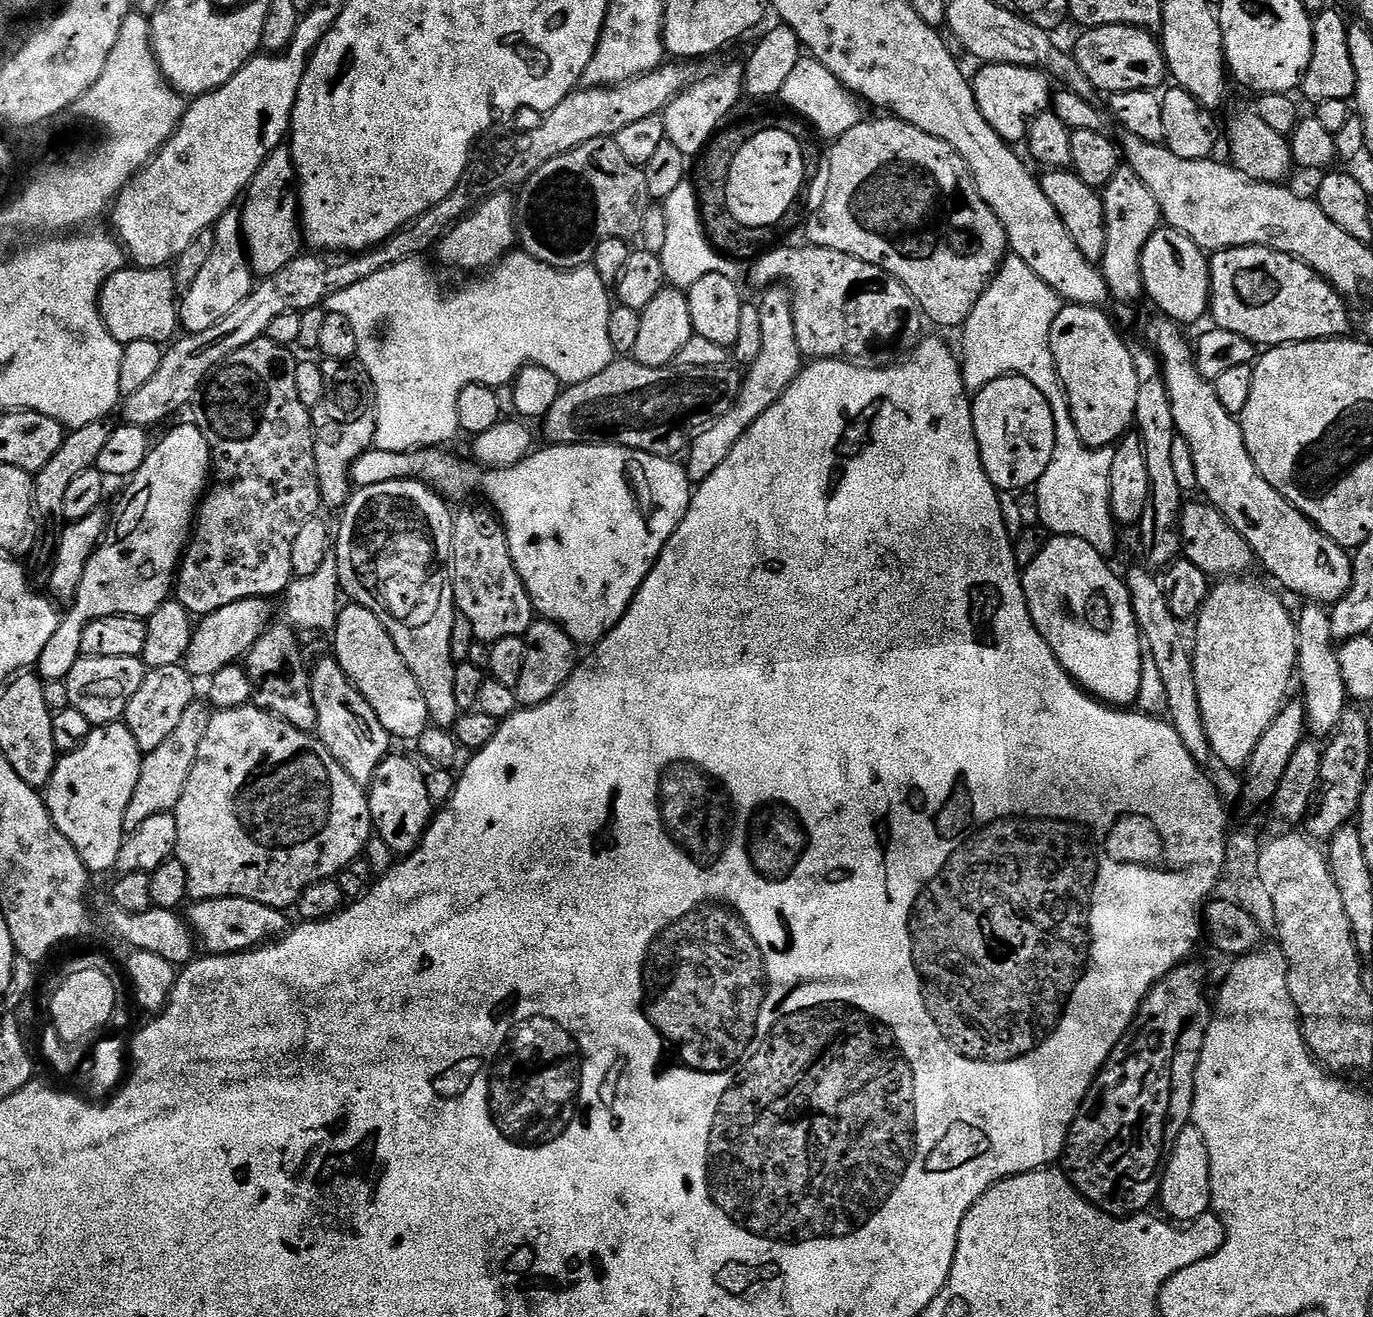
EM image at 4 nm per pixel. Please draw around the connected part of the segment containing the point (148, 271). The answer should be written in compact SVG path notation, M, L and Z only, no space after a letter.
M125 266L104 283L104 288L100 291L100 313L106 330L110 330L119 344L154 342L161 346L167 345L178 332L178 287L175 271L168 266Z

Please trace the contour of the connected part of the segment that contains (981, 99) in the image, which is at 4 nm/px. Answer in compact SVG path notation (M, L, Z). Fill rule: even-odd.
M984 64L981 69L976 80L974 76L971 81L971 86L974 90L974 98L978 102L978 110L982 110L982 118L986 118L986 122L990 122L990 126L994 126L994 130L1003 140L1009 142L1023 141L1028 134L1028 125L1032 123L1034 117L1041 110L1049 107L1054 96L1053 81L1047 72L1039 68L1023 68L1013 64Z

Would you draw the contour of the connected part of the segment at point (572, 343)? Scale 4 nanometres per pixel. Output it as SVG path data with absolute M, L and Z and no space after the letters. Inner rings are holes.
M516 250L505 256L487 274L481 275L479 278L469 279L472 281L465 288L460 288L457 292L443 292L439 282L436 281L435 274L428 269L426 261L427 259L417 258L398 262L394 266L386 266L386 270L378 270L378 274L370 274L370 278L362 278L362 282L354 282L354 286L346 286L346 290L338 290L338 294L330 294L330 298L326 298L326 302L322 306L325 313L342 314L342 318L346 318L350 322L350 327L354 329L354 335L358 338L356 355L359 363L363 364L370 374L372 385L376 391L375 447L379 451L414 452L418 448L444 446L447 440L454 439L460 432L458 394L462 394L462 390L471 384L511 385L522 369L528 365L536 365L545 368L552 380L567 386L586 382L595 376L604 376L613 367L614 353L610 346L610 334L606 334L606 326L610 322L613 305L608 304L608 296L610 300L609 289L590 266L561 270L538 262L523 250Z

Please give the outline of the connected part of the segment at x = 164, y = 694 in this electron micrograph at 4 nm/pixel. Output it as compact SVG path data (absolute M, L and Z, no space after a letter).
M183 663L145 671L141 688L135 692L134 698L130 698L130 706L126 706L122 717L122 723L130 730L130 734L134 734L134 742L138 742L140 753L155 750L176 729L186 706L197 699L196 684L197 681Z

